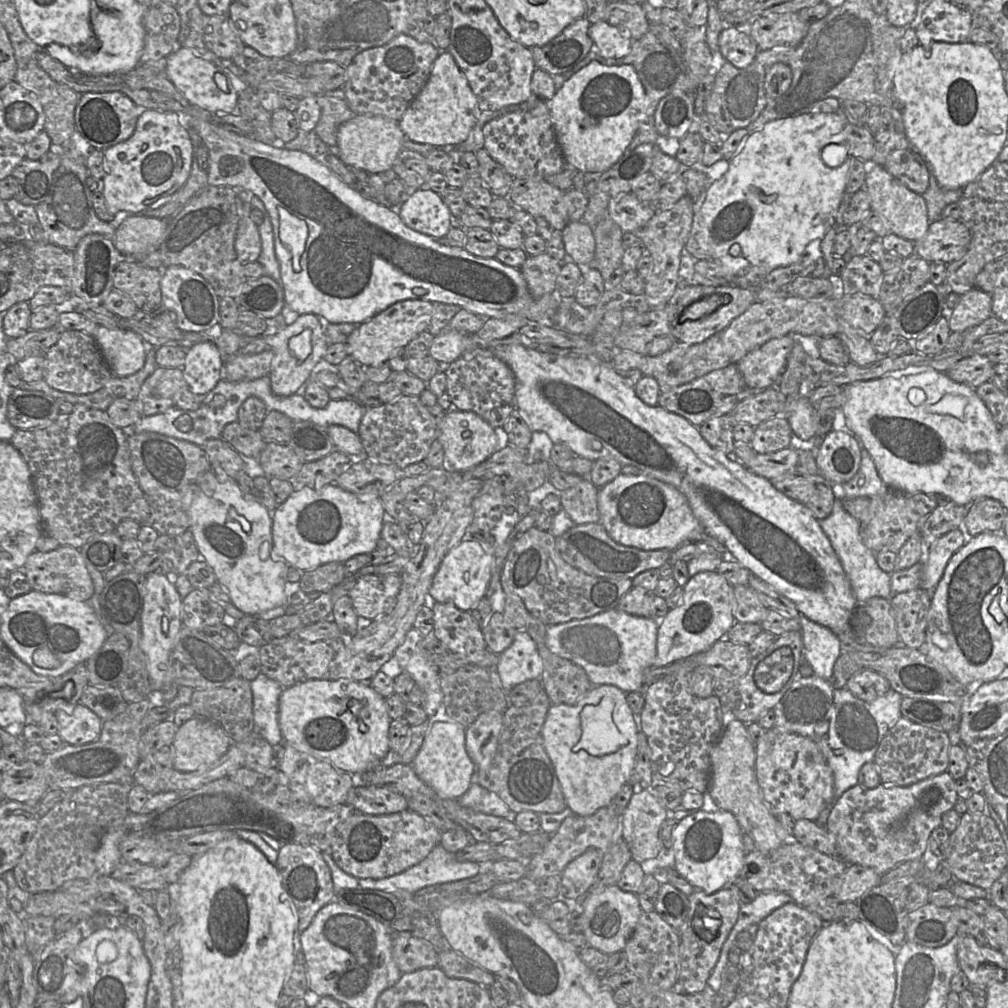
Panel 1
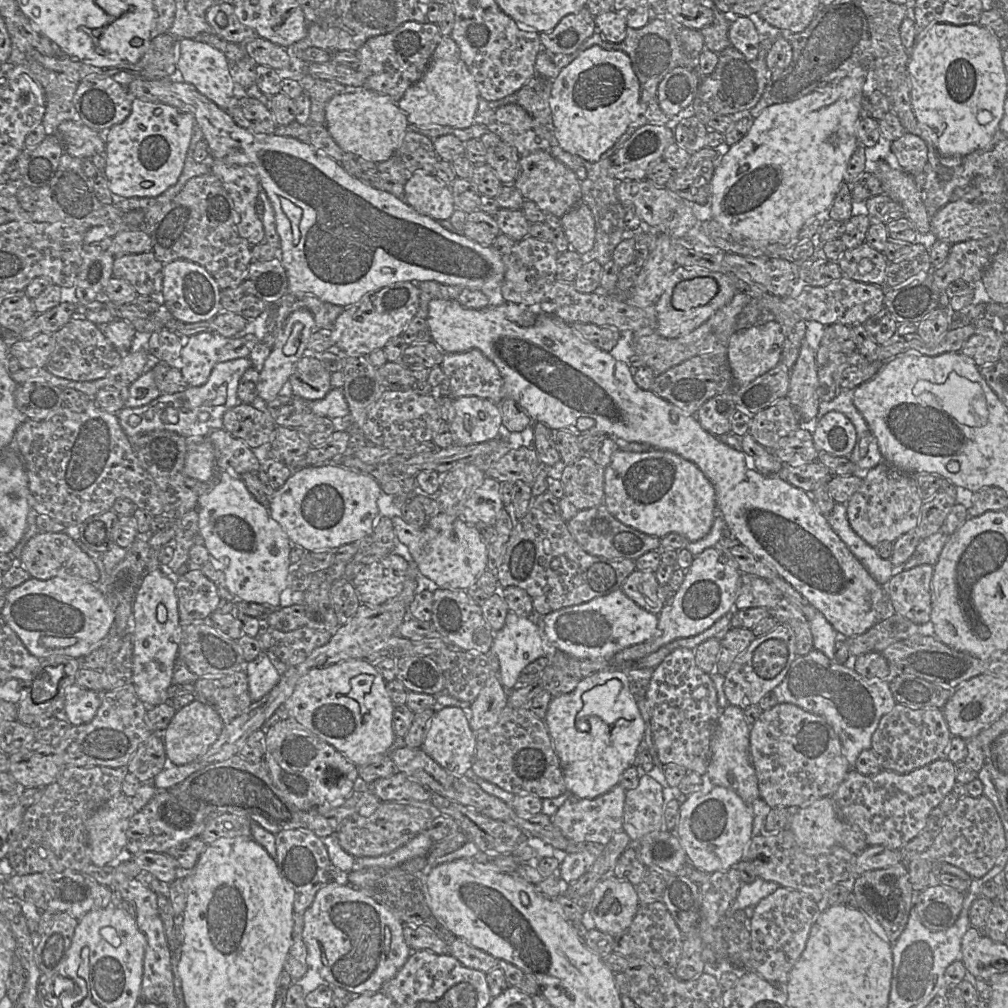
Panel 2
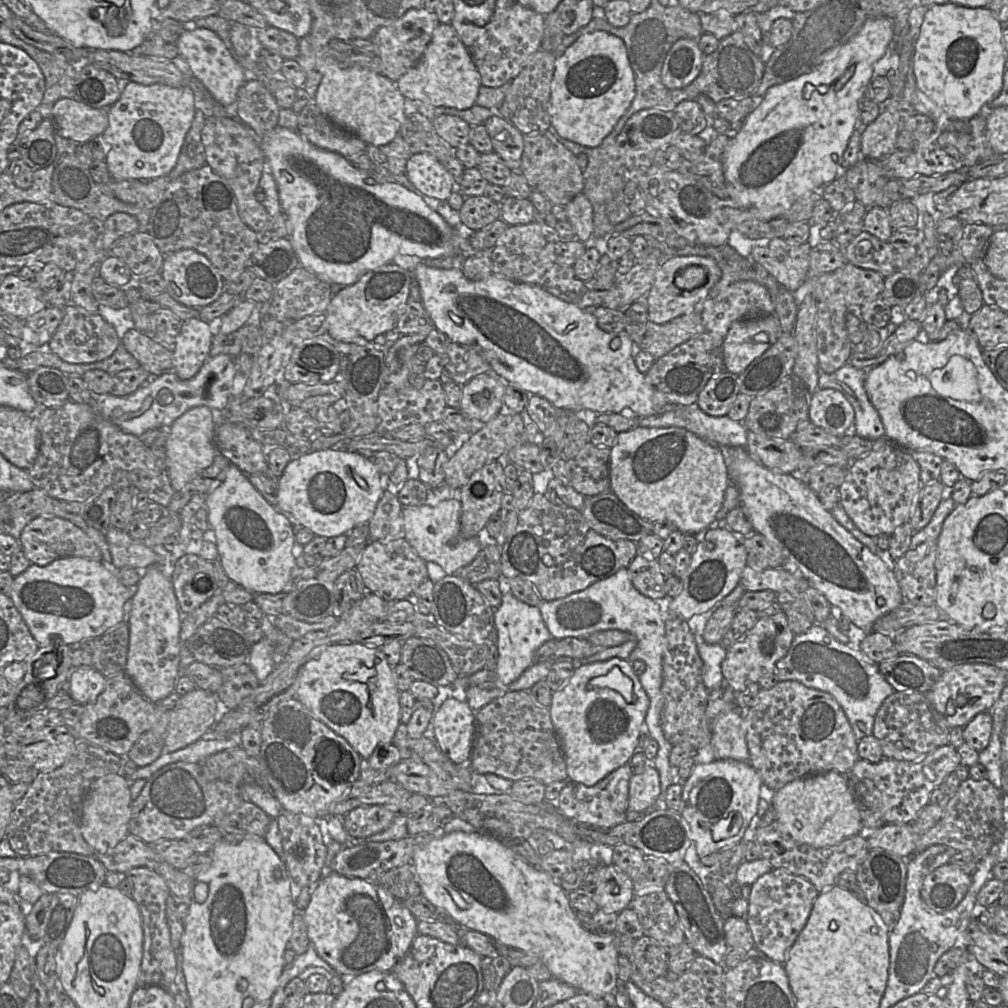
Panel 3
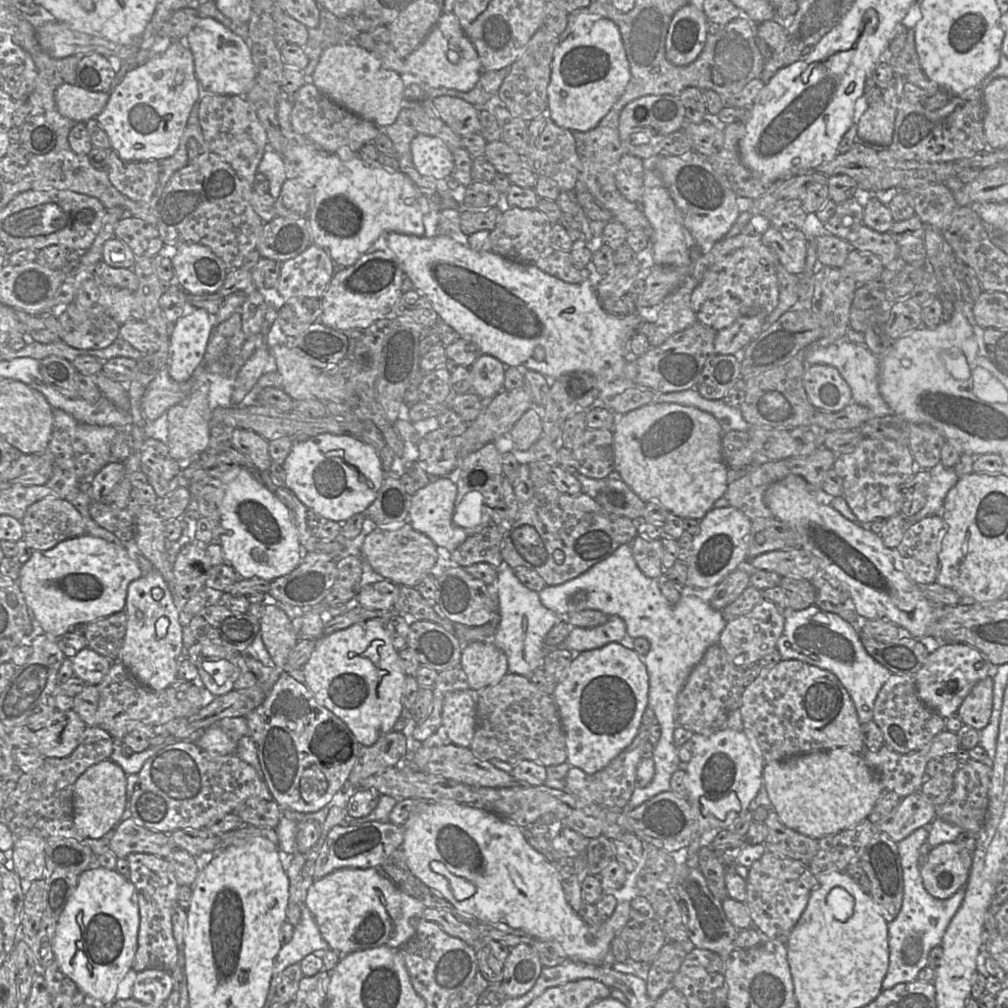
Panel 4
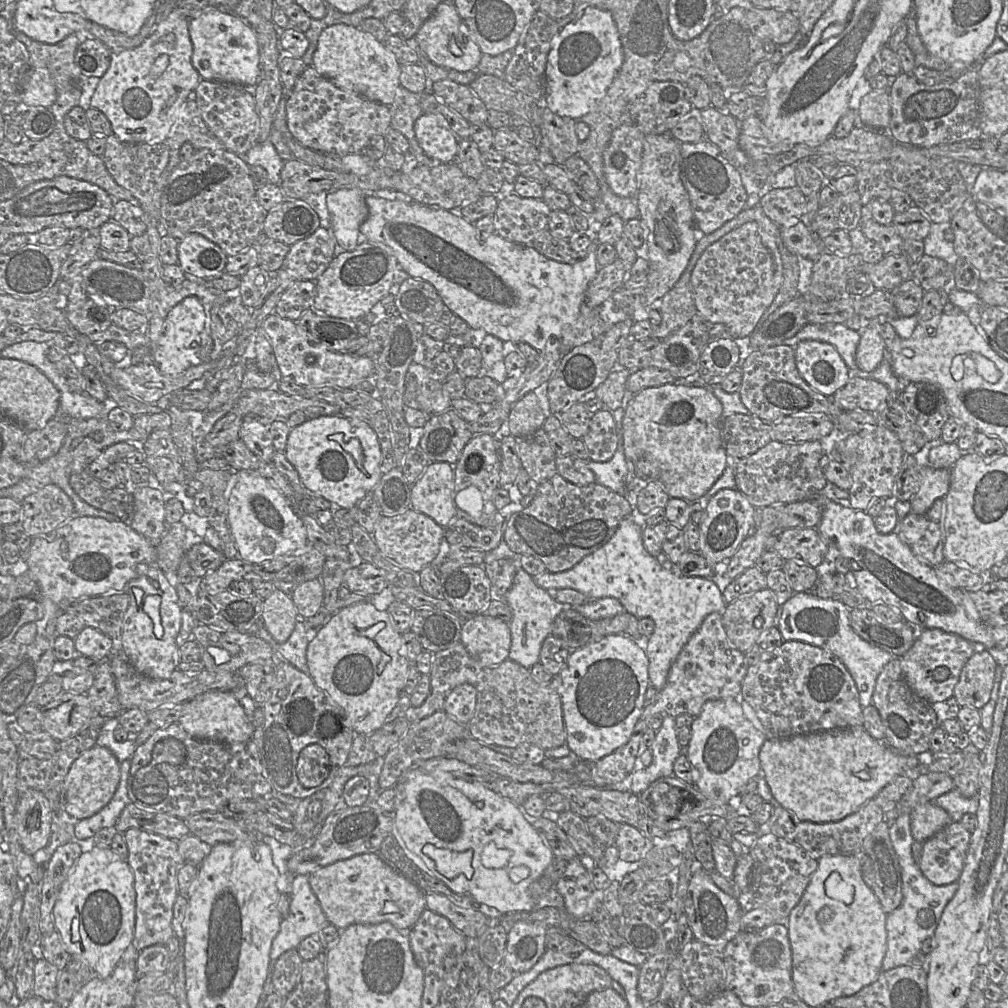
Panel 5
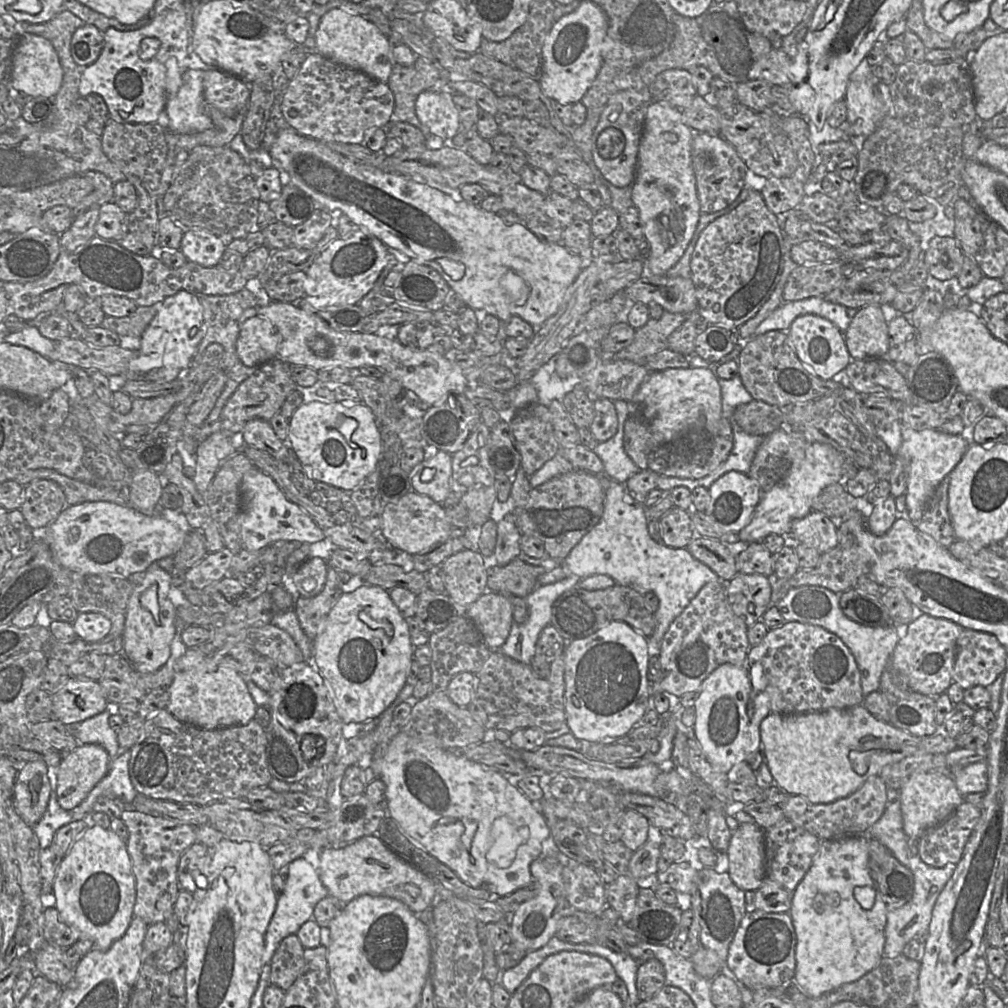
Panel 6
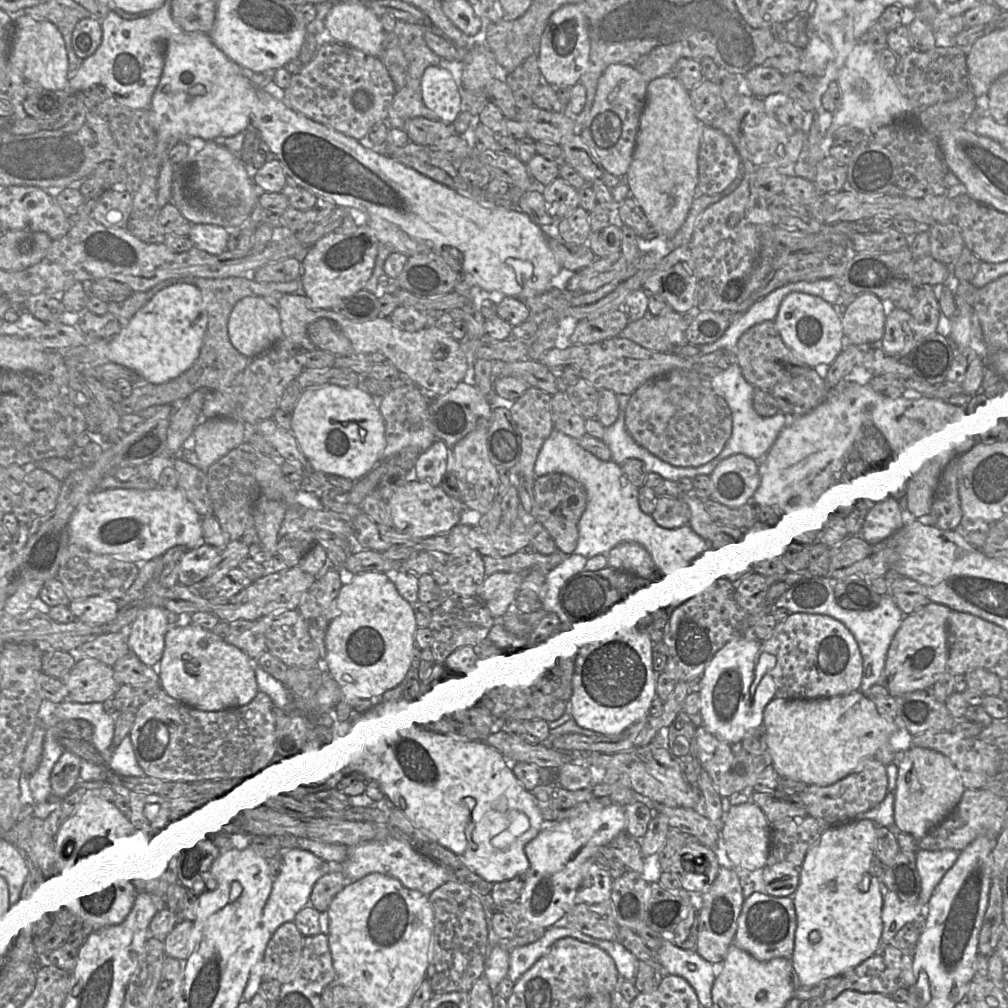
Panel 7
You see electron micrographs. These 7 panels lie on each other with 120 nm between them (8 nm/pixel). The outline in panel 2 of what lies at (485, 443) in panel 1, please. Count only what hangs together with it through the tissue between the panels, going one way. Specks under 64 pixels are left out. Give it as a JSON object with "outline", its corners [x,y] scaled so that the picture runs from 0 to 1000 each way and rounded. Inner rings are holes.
{"outline":[[[471,393],[451,395],[449,416],[445,422],[449,440],[453,442],[465,442],[490,437],[495,433],[499,422],[496,402]]]}

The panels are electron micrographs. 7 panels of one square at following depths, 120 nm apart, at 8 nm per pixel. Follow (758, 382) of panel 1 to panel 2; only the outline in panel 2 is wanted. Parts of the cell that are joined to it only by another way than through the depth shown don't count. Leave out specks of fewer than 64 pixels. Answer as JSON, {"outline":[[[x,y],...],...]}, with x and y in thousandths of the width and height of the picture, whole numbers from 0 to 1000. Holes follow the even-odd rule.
{"outline":[[[763,315],[758,319],[730,327],[721,343],[722,359],[732,381],[741,381],[768,365],[776,356],[778,333],[772,319]]]}

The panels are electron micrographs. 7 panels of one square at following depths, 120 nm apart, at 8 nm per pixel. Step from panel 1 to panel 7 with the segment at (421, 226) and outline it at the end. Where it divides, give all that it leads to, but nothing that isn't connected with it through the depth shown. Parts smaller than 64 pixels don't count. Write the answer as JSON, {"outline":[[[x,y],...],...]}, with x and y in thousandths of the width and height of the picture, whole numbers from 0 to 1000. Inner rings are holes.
{"outline":[[[436,64],[422,68],[418,92],[422,104],[439,122],[449,123],[458,111],[456,86],[448,73]]]}

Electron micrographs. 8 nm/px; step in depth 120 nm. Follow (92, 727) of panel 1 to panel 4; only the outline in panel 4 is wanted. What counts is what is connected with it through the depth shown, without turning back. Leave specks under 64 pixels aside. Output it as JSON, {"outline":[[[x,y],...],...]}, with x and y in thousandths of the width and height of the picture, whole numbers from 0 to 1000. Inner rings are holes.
{"outline":[[[85,642],[71,653],[72,670],[87,680],[98,680],[108,666],[110,656]]]}

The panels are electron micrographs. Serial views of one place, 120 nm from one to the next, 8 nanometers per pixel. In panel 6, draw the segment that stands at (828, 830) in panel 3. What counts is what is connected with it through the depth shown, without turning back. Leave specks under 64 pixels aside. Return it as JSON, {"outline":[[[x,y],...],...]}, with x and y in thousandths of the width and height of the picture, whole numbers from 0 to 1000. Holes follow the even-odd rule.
{"outline":[[[856,698],[843,702],[777,709],[764,706],[754,718],[754,734],[759,754],[770,780],[783,789],[794,789],[806,797],[825,797],[847,787],[864,770],[872,769],[881,758],[896,752],[917,748],[939,749],[948,743],[948,734],[936,721],[924,730],[910,731],[869,713]]]}

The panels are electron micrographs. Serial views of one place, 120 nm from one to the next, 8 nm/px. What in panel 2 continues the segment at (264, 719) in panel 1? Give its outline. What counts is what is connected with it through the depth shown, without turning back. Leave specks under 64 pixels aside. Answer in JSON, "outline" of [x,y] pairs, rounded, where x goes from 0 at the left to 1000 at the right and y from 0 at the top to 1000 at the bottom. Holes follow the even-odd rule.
{"outline":[[[260,646],[251,656],[243,659],[247,688],[250,696],[256,695],[276,679],[278,670],[266,649]]]}

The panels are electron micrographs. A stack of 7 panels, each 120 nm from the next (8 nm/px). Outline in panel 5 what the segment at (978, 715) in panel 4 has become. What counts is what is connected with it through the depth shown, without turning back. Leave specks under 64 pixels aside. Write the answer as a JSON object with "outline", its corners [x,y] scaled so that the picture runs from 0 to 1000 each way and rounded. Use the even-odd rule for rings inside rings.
{"outline":[[[969,643],[956,660],[946,682],[948,695],[973,704],[981,695],[986,680],[989,656],[977,643]]]}

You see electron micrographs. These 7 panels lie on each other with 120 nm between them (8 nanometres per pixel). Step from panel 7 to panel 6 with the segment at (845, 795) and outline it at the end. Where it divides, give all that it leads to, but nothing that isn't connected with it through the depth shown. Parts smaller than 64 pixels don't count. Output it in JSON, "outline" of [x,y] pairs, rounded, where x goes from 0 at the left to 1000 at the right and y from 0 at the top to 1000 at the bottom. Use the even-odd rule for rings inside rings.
{"outline":[[[873,769],[862,771],[844,789],[825,797],[806,797],[794,789],[783,789],[778,798],[773,798],[778,811],[799,822],[813,833],[829,833],[861,827],[861,822],[875,810],[880,797],[880,780]]]}

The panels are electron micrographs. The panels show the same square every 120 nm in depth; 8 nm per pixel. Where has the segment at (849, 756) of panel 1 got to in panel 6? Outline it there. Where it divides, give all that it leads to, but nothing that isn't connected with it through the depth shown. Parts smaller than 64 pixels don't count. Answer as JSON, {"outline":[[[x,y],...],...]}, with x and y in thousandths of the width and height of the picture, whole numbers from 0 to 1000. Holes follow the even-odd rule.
{"outline":[[[794,581],[784,584],[769,600],[779,617],[794,617],[813,621],[830,630],[846,649],[854,671],[856,691],[872,685],[873,674],[883,657],[894,632],[895,624],[889,620],[880,623],[859,622],[842,614],[835,606],[832,589],[813,581]]]}

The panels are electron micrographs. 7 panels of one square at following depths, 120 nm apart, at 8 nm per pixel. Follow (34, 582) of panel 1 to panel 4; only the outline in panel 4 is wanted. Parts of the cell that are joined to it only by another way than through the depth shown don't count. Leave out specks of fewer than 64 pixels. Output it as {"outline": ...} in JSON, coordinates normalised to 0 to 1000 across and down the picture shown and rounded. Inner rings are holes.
{"outline":[[[47,492],[31,500],[23,512],[22,535],[34,547],[46,547],[58,539],[87,529],[82,512],[66,496]]]}

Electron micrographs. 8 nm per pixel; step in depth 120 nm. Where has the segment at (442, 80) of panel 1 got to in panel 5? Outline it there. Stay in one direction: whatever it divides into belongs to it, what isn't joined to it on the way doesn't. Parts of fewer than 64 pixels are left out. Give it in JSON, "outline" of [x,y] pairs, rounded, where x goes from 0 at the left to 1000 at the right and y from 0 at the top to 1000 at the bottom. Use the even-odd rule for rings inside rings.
{"outline":[[[438,1],[414,32],[417,49],[433,64],[456,71],[473,68],[478,52],[468,39],[450,4]]]}

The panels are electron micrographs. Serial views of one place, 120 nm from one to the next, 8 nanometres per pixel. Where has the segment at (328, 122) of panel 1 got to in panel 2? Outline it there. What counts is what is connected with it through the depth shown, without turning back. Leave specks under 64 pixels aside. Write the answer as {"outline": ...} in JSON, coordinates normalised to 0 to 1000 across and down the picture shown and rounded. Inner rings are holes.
{"outline":[[[278,68],[275,70],[280,78],[290,77],[297,80],[302,91],[309,99],[308,122],[323,124],[323,105],[331,95],[356,89],[360,86],[342,85],[331,80],[312,77],[304,72]]]}

